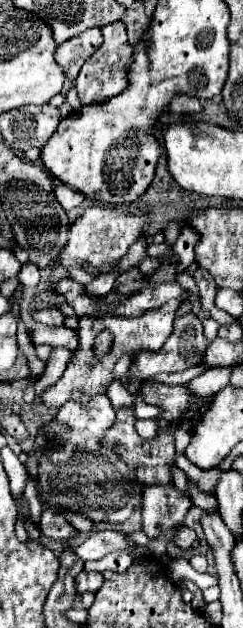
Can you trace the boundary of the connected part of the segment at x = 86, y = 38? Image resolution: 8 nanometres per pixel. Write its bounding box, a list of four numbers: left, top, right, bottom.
[56,28,102,80]

